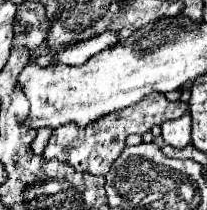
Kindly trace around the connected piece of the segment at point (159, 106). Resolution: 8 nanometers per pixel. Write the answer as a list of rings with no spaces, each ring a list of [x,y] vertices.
[[[151,93],[131,107],[121,109],[113,115],[107,115],[105,119],[99,119],[97,123],[91,123],[89,127],[85,127],[85,131],[81,131],[77,125],[65,125],[65,127],[53,129],[53,135],[51,135],[51,139],[43,151],[43,157],[59,159],[59,161],[75,167],[75,171],[89,171],[93,175],[105,175],[111,169],[113,161],[125,149],[125,139],[131,133],[143,135],[153,125],[161,125],[165,121],[181,117],[187,109],[189,107],[185,103],[167,101],[163,93]]]

